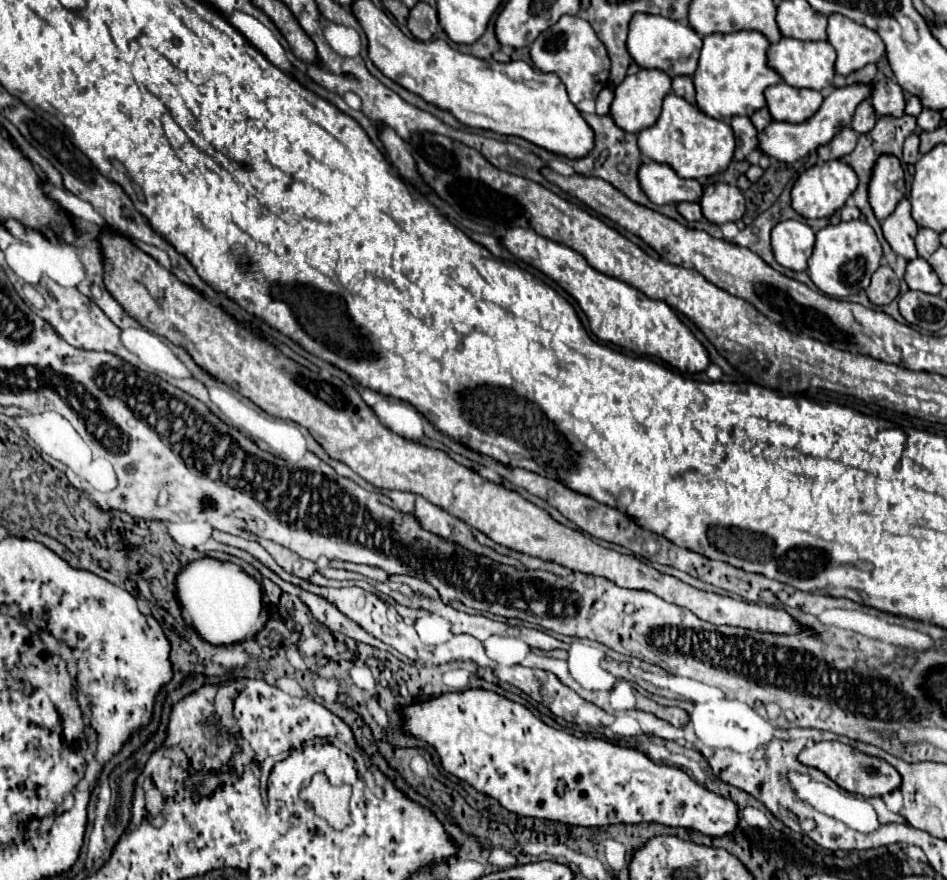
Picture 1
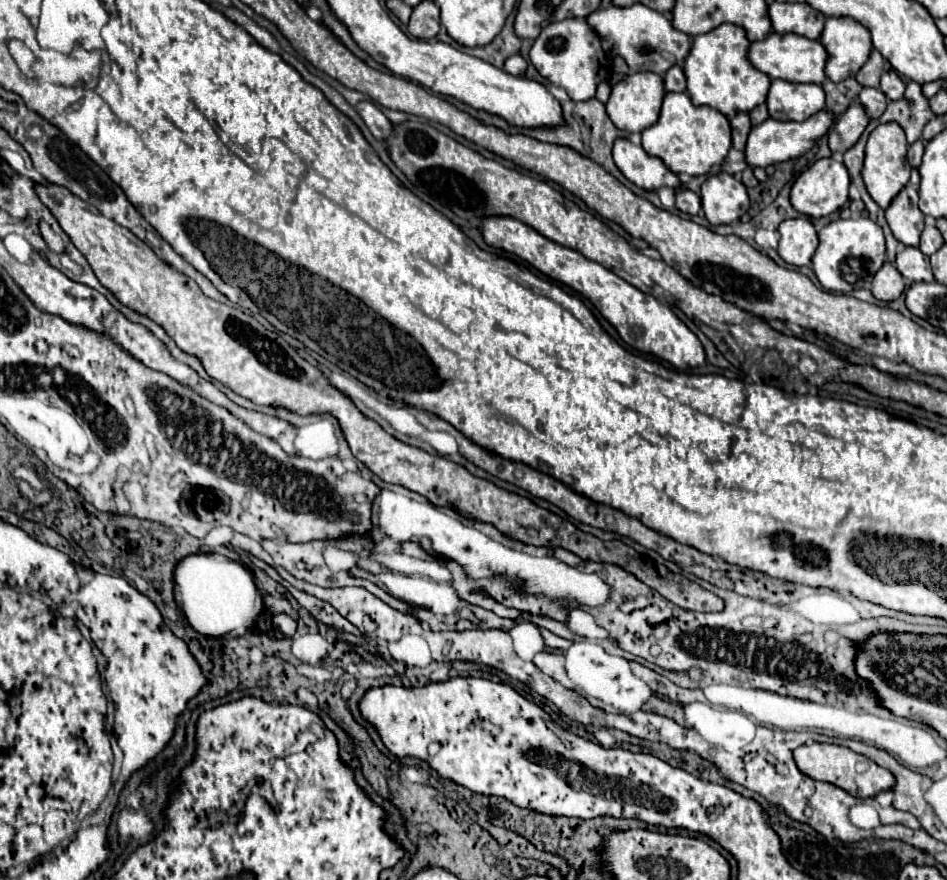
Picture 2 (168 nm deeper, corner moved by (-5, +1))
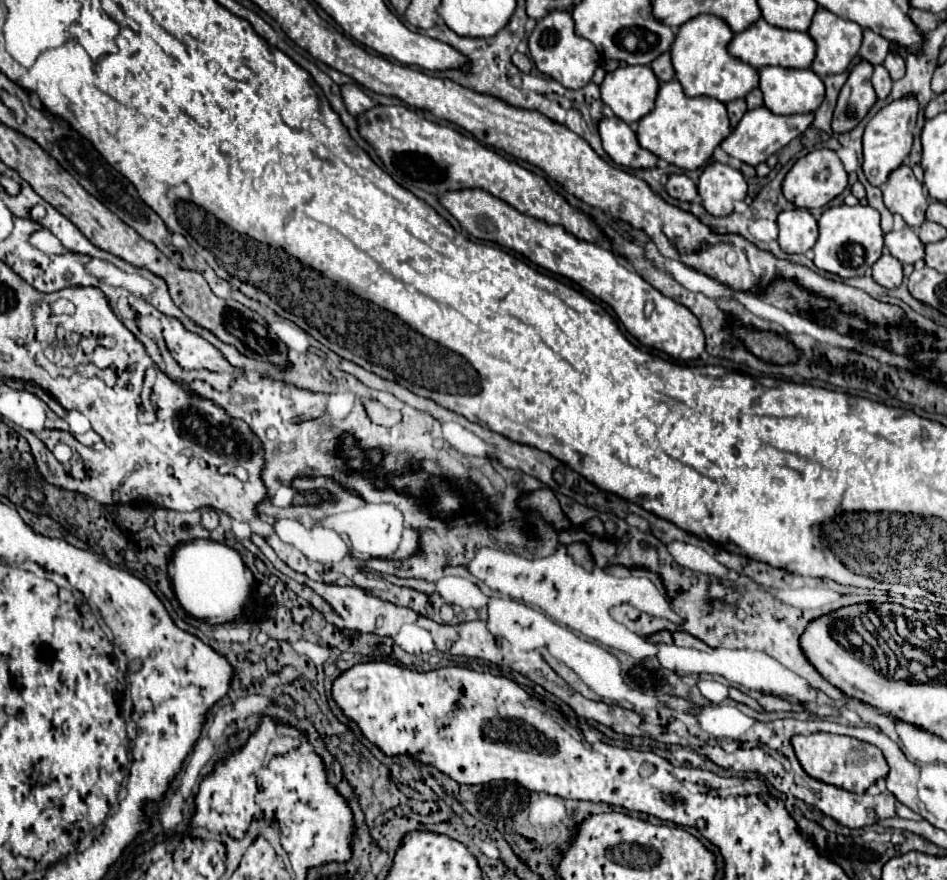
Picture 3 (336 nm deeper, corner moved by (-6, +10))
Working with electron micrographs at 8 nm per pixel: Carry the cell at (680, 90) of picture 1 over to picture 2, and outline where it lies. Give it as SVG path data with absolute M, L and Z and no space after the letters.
M679 64L671 66L665 76L663 76L663 82L665 82L665 90L667 92L683 92L685 90L685 74L681 70Z

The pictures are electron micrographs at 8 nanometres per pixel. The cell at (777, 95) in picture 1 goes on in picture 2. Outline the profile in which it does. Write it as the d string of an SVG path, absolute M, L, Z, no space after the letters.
M773 80L767 96L769 116L781 122L807 120L825 108L825 92L819 84L793 84Z

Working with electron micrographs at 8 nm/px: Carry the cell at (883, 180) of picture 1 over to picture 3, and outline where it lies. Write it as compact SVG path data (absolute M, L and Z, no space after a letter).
M902 97L902 101L892 101L884 109L880 109L866 125L862 169L864 169L866 179L874 187L882 187L888 181L890 173L896 171L900 165L904 165L904 161L908 159L910 149L912 149L916 115L918 115L918 101L914 101L914 97Z

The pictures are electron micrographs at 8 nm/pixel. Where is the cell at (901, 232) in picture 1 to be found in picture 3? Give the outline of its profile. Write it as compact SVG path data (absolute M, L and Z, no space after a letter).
M908 165L898 167L882 185L884 205L890 213L898 213L908 227L920 227L926 219L928 199L922 183L916 181Z

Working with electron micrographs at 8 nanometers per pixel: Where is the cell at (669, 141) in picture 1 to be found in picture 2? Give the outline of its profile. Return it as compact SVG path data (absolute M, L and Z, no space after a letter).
M667 92L659 120L643 130L643 150L649 156L657 156L675 174L711 174L717 170L731 148L731 126L729 120L711 106L693 106L689 96Z

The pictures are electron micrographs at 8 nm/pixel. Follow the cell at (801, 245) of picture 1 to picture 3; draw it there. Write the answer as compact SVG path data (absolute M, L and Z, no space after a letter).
M808 209L782 211L778 215L778 243L786 253L806 253L818 239L818 223Z

